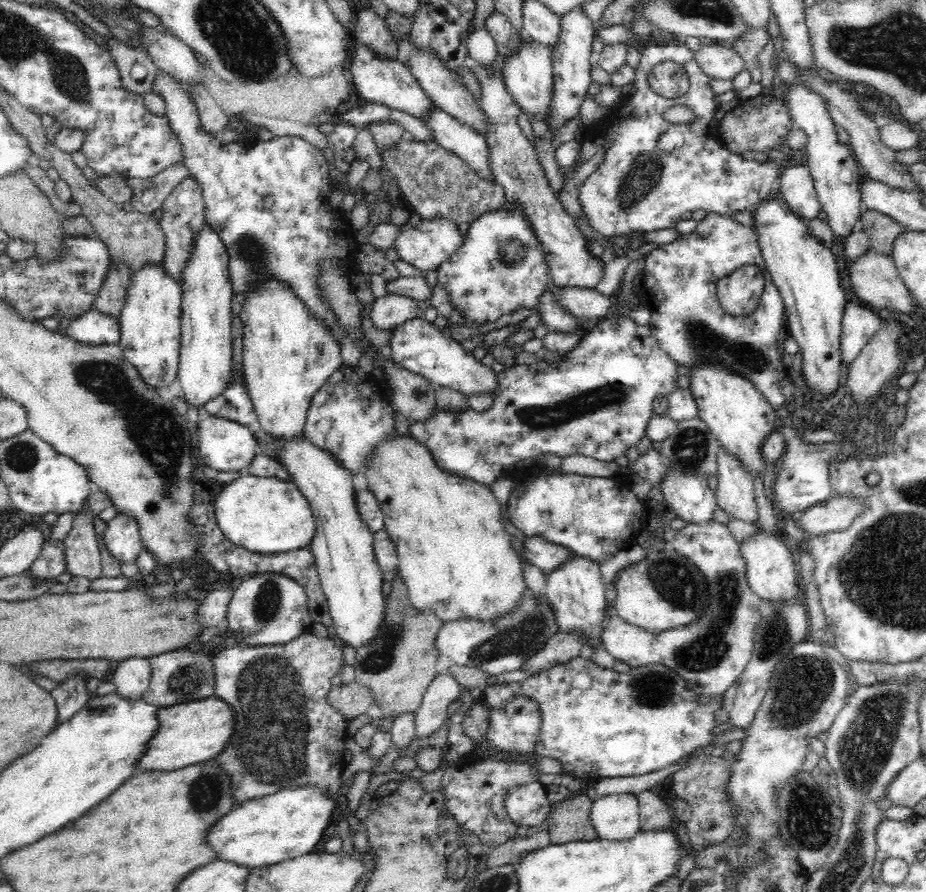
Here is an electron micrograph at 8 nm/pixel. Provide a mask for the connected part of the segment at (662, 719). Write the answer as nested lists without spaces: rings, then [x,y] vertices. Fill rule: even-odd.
[[[585,655],[573,657],[564,664],[559,664],[542,671],[536,676],[526,677],[520,682],[506,683],[502,685],[487,685],[484,688],[486,692],[486,702],[492,705],[492,708],[500,708],[506,702],[511,701],[514,697],[531,697],[539,704],[540,711],[540,735],[539,740],[535,744],[534,751],[542,756],[553,758],[558,761],[563,768],[563,774],[572,776],[572,778],[578,778],[585,785],[595,781],[599,778],[618,778],[618,776],[634,776],[640,774],[648,774],[649,772],[656,772],[656,770],[662,770],[674,762],[678,762],[680,758],[684,758],[686,754],[694,752],[696,748],[700,746],[706,746],[708,742],[712,742],[714,734],[712,734],[712,728],[714,728],[714,712],[716,710],[722,710],[725,706],[722,704],[722,698],[714,698],[710,706],[700,706],[694,698],[694,686],[688,685],[686,681],[675,673],[672,669],[664,667],[661,664],[632,666],[628,672],[618,673],[613,669],[607,669],[596,664],[594,661]]]

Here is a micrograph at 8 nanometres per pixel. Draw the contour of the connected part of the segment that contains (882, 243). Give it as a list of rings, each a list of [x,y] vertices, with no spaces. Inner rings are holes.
[[[863,208],[857,230],[868,235],[870,250],[882,255],[890,255],[894,240],[906,231],[906,228],[903,224],[877,210]]]

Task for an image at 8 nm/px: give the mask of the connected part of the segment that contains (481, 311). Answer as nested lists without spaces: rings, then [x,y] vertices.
[[[508,201],[469,224],[459,250],[436,268],[436,278],[436,284],[445,290],[452,307],[465,322],[468,320],[476,326],[496,322],[504,314],[521,308],[532,310],[539,303],[539,296],[553,286],[543,248],[522,205]]]

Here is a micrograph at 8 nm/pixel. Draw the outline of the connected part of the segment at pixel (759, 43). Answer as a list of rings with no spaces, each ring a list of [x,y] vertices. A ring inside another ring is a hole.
[[[768,25],[752,29],[746,36],[742,36],[732,47],[742,58],[743,68],[748,70],[750,80],[760,82],[762,72],[757,64],[757,56],[768,42]]]

